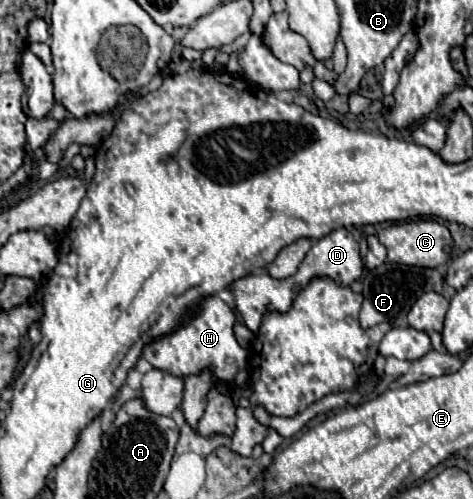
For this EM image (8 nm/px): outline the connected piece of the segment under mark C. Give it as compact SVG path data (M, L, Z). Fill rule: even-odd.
M419 219L419 221L389 225L381 229L377 237L387 247L387 259L391 263L413 265L413 267L429 267L429 269L441 267L451 259L451 253L455 247L449 229L433 219Z

